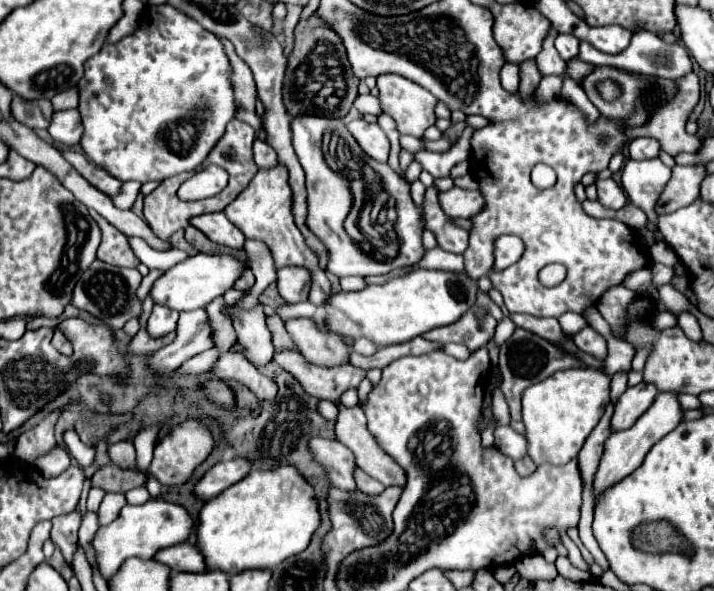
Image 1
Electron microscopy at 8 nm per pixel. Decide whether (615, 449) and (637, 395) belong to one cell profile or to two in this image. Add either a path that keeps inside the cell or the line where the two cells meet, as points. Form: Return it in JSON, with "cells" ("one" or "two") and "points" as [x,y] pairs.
{"cells":"two","points":[[613,432],[631,428],[640,419],[640,416],[645,414],[648,408],[652,406],[659,391]]}

